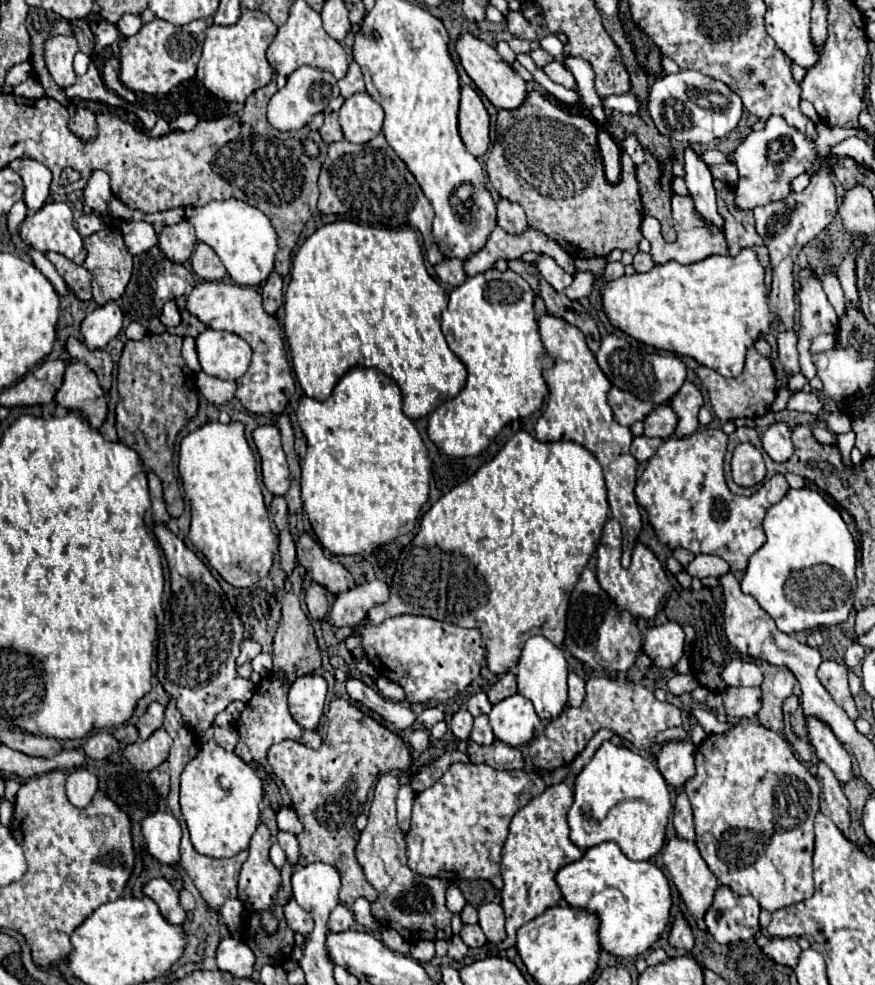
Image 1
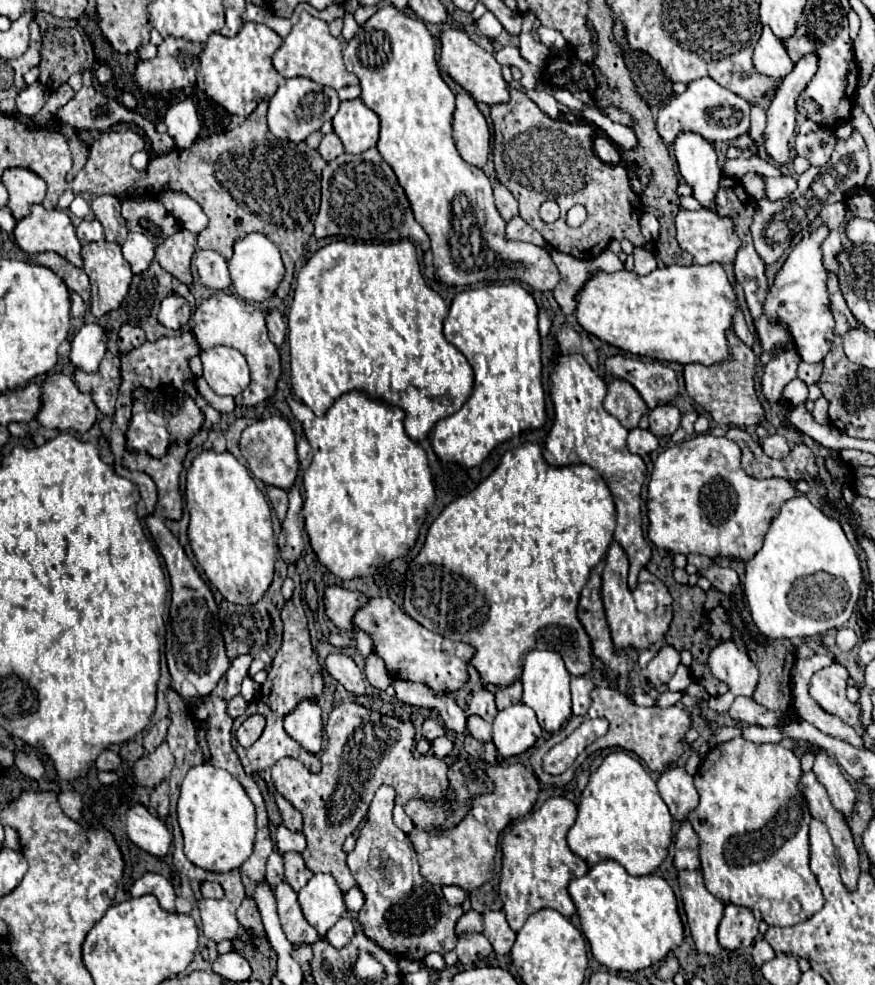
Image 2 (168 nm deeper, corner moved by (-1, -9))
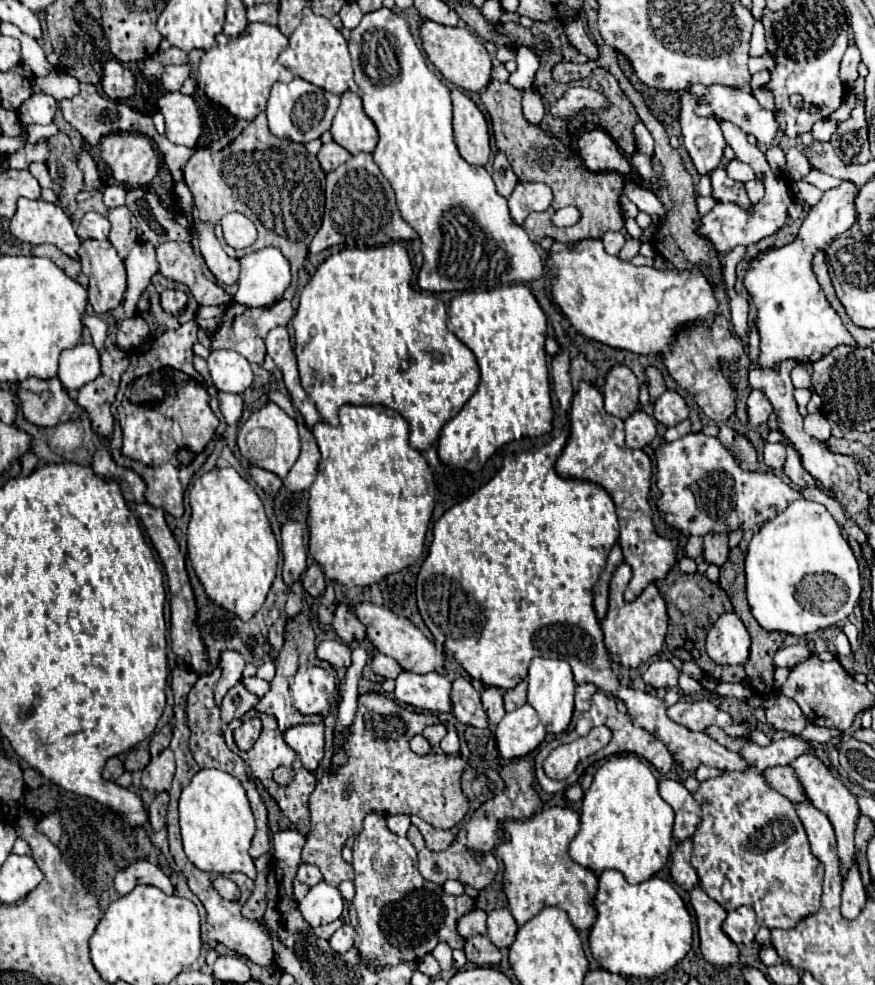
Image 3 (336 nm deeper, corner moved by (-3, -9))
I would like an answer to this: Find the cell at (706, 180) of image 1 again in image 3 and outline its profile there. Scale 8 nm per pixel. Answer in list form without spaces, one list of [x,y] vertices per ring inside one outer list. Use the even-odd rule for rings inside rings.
[[[684,92],[680,110],[682,138],[698,174],[710,174],[722,160],[726,140],[722,136],[720,124],[712,118],[698,118],[694,114],[694,106],[696,98],[690,92]]]

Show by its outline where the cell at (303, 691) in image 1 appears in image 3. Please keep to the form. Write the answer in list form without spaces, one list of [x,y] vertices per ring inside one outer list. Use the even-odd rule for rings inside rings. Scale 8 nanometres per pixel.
[[[322,722],[292,726],[290,730],[284,732],[284,740],[290,748],[294,748],[300,754],[302,764],[310,772],[318,768],[324,756],[324,724]]]

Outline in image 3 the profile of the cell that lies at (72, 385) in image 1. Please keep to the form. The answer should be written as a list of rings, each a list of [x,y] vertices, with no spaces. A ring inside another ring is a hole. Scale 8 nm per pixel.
[[[28,378],[20,382],[18,398],[24,418],[36,426],[56,426],[60,422],[78,420],[84,412],[68,396],[58,378]]]

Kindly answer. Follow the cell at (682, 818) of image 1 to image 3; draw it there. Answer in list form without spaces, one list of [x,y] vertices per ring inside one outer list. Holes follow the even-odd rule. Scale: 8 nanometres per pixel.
[[[684,840],[676,846],[676,852],[672,854],[672,868],[670,874],[672,878],[684,888],[690,890],[692,886],[698,884],[698,874],[690,866],[690,854],[692,854],[692,840]]]

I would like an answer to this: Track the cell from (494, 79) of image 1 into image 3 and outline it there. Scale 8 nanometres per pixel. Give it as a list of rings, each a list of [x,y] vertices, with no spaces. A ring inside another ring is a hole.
[[[424,20],[420,34],[422,34],[422,44],[424,44],[424,50],[430,58],[430,62],[440,70],[440,74],[448,82],[456,84],[462,90],[476,92],[476,94],[486,90],[486,86],[492,80],[492,58],[490,58],[488,50],[484,48],[484,44],[470,30],[466,30],[462,26],[450,28],[444,24]]]

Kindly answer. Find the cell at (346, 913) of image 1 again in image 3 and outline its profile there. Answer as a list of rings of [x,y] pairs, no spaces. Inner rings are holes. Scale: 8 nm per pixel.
[[[344,924],[344,926],[340,926],[336,932],[334,932],[334,936],[330,938],[330,946],[336,950],[336,952],[340,952],[340,954],[344,954],[344,952],[348,952],[350,948],[352,948],[352,944],[354,944],[354,928],[350,926],[350,924]]]

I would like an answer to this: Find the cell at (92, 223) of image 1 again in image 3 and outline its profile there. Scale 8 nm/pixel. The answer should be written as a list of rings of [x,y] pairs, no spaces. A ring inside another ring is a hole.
[[[88,212],[82,216],[76,234],[80,240],[106,240],[110,234],[110,222],[106,220],[106,216],[96,214],[96,212]]]

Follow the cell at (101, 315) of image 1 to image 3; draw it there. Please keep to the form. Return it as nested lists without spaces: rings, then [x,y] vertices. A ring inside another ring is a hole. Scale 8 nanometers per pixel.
[[[80,342],[60,354],[58,378],[66,390],[78,390],[100,374],[100,352],[90,342]]]

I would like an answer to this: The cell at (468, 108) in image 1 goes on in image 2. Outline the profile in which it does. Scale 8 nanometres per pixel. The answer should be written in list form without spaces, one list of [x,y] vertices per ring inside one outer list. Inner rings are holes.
[[[466,92],[456,96],[452,130],[454,130],[454,142],[460,156],[468,164],[484,168],[490,154],[490,130],[474,98]]]

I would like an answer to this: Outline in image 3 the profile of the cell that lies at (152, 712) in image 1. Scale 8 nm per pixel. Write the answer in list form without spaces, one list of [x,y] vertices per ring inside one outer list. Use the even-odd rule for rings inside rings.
[[[168,728],[152,734],[152,738],[150,738],[150,754],[158,756],[164,748],[168,748],[168,744],[170,744],[170,730]]]

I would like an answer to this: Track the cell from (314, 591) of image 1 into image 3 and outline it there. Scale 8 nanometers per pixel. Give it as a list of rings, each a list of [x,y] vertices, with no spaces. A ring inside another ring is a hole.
[[[312,564],[312,566],[302,574],[302,586],[304,586],[304,590],[306,590],[312,598],[322,596],[324,588],[326,588],[326,582],[324,582],[322,568],[320,568],[318,564]]]

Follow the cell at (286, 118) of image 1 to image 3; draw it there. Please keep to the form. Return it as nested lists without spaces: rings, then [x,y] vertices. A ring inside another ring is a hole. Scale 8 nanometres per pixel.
[[[294,78],[288,84],[274,84],[270,98],[268,98],[268,126],[270,132],[278,138],[286,138],[292,142],[300,142],[300,144],[308,144],[314,138],[320,138],[326,130],[330,130],[332,126],[332,118],[336,108],[340,106],[340,96],[330,94],[322,88],[316,88],[314,84],[302,80],[302,78]]]

